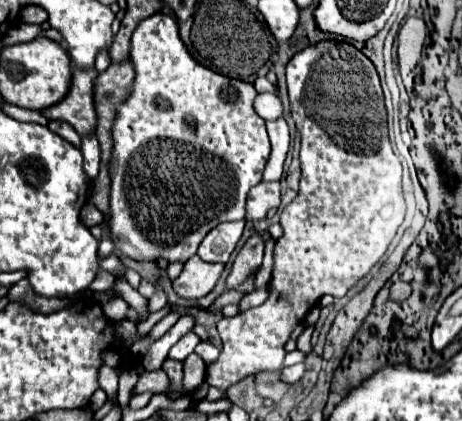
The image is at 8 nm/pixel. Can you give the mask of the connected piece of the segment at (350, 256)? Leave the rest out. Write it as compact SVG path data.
M320 41L290 59L286 65L286 81L292 119L302 139L300 191L280 215L284 235L276 241L270 297L260 307L246 309L234 317L222 317L218 321L218 333L224 347L218 359L206 369L206 381L218 389L228 389L250 373L280 371L286 357L284 343L290 339L292 329L304 319L308 309L314 307L322 295L332 295L334 299L344 297L348 289L380 261L404 221L406 205L402 199L402 165L388 141L384 95L372 61L350 43Z

